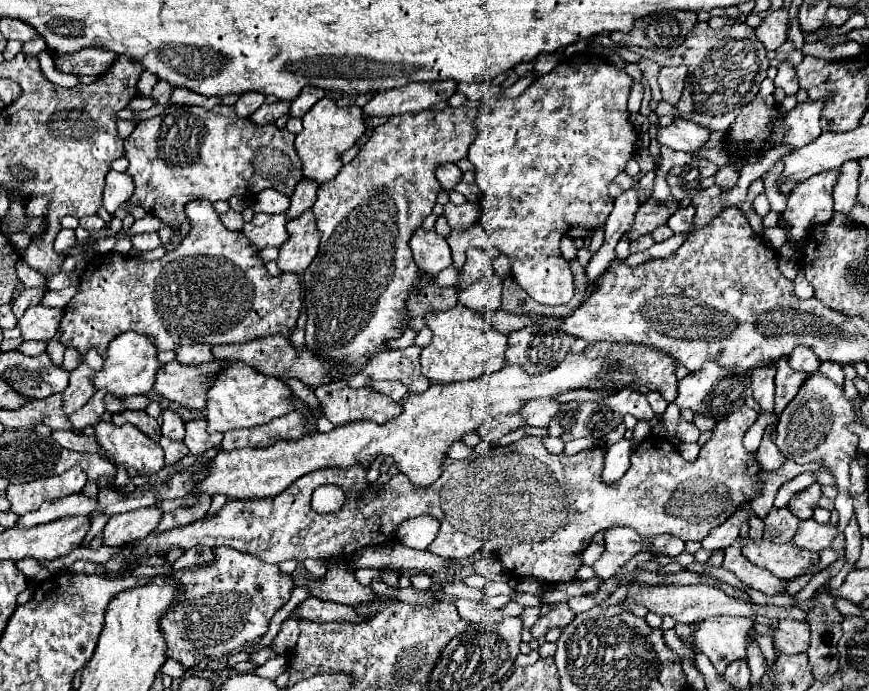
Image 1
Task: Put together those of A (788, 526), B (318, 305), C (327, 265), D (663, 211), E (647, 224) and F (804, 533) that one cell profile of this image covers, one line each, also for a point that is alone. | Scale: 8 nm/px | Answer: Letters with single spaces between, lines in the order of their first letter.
A
B C
D E
F

